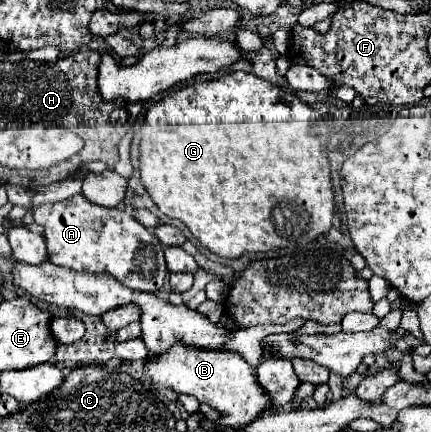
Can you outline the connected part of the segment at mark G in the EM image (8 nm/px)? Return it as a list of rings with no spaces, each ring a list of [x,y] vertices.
[[[231,72],[213,80],[199,80],[191,82],[189,86],[177,90],[177,94],[169,94],[155,102],[141,124],[141,142],[139,142],[139,174],[145,192],[157,204],[157,208],[171,218],[181,220],[191,234],[205,246],[207,250],[215,252],[223,258],[239,258],[245,252],[267,252],[273,248],[287,248],[297,246],[301,242],[315,240],[319,234],[325,234],[331,228],[333,218],[333,190],[331,190],[331,176],[329,176],[329,162],[327,162],[327,148],[323,142],[323,120],[321,116],[309,108],[297,94],[291,90],[283,90],[255,74],[247,72]]]

